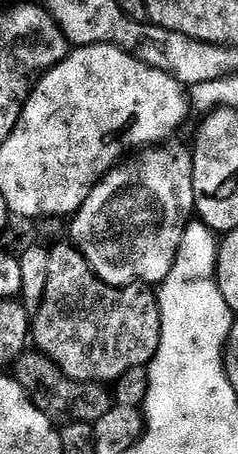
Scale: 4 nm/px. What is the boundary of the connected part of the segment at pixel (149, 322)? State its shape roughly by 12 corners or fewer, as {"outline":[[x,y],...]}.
{"outline":[[53,247],[32,342],[114,384],[160,344],[149,285],[109,286]]}

